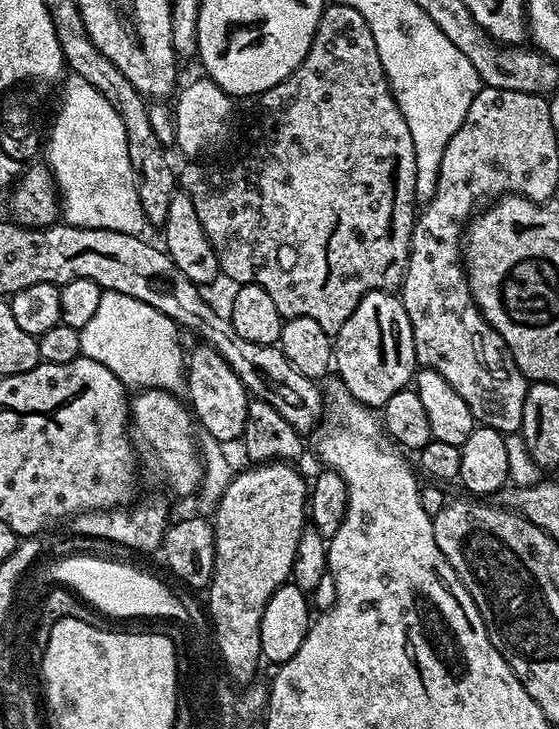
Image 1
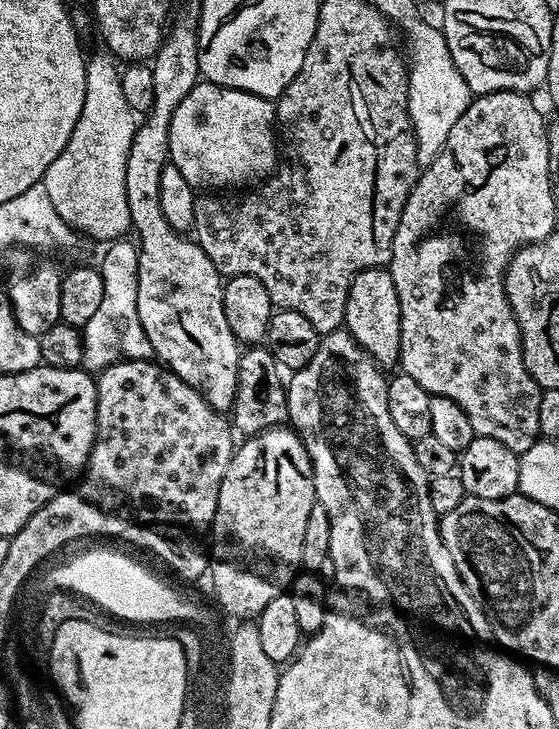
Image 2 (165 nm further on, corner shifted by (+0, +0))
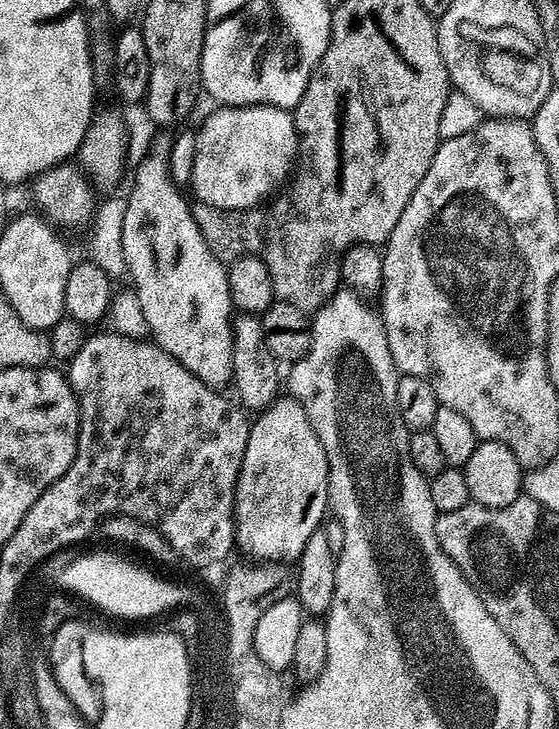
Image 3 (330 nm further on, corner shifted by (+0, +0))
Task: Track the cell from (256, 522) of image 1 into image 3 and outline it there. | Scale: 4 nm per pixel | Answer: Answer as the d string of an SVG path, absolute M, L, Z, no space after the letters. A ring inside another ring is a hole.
M281 395L257 416L260 417L251 421L246 454L236 479L236 497L232 503L236 523L234 544L244 555L241 557L252 562L295 562L300 559L306 542L310 542L310 534L321 527L329 511L326 454L322 442L318 442L318 434L314 434L314 426L306 418L306 410L291 396Z

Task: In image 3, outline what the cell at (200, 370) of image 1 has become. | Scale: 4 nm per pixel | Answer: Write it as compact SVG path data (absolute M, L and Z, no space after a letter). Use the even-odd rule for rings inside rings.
M160 134L152 140L152 153L140 160L132 176L132 189L126 199L126 216L122 225L122 247L125 251L127 275L132 278L131 287L142 302L142 314L146 314L146 326L151 339L166 354L186 366L190 374L197 376L206 386L220 390L232 378L232 321L234 309L228 285L228 269L206 246L202 230L192 217L192 204L184 201L181 189L172 180L168 169L168 152L173 137Z

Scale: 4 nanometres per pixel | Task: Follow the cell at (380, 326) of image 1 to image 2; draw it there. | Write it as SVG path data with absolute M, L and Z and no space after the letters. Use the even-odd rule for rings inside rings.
M387 267L367 268L352 280L350 294L346 298L344 328L381 366L395 365L400 359L400 303L398 290L394 290L394 278Z

